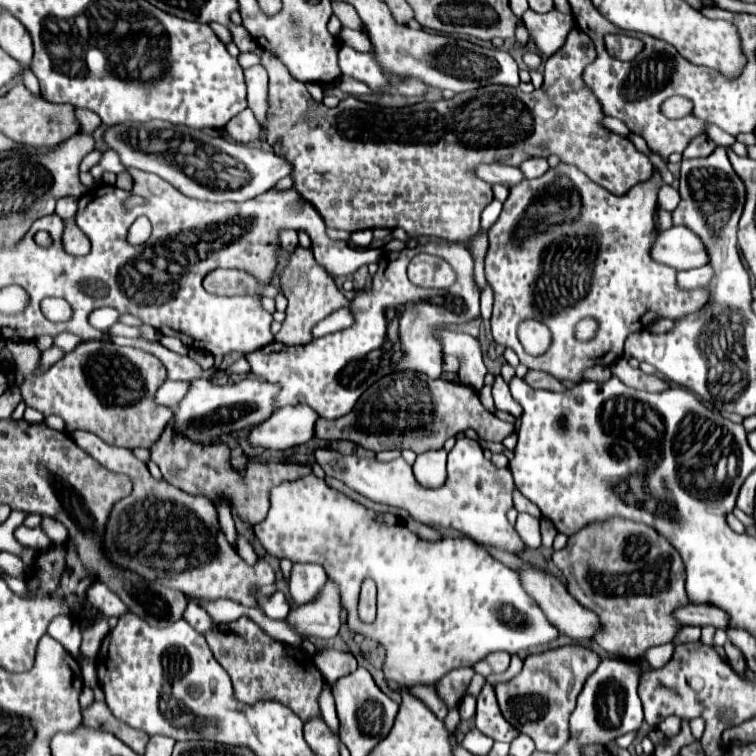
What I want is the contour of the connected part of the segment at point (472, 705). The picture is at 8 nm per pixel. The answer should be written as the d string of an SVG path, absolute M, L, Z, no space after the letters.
M467 695L461 705L459 705L459 714L462 721L469 720L475 715L476 711L476 697Z

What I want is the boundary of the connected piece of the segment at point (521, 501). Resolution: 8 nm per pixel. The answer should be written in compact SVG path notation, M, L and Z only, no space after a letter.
M517 489L513 491L513 505L515 505L515 509L521 513L521 511L527 511L527 513L531 513L531 515L535 515L535 517L541 517L541 513L539 513L539 509L537 509L537 505L533 505L525 495L521 495Z

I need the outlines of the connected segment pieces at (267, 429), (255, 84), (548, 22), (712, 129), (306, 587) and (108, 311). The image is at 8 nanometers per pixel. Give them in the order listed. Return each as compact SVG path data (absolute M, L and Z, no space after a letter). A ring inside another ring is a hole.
M309 405L281 407L277 413L273 413L273 417L251 431L249 441L265 449L285 451L313 439L317 419L317 411L309 409Z
M261 65L245 69L245 85L249 109L255 113L257 121L263 123L267 113L267 71Z
M525 11L523 21L529 29L529 37L533 45L545 57L559 51L565 43L567 33L573 29L573 17L563 15L559 11L549 11L549 13Z
M705 125L705 133L707 133L717 145L721 145L721 147L729 147L729 145L735 143L735 137L729 135L729 133L725 133L725 131L721 131L717 125Z
M293 565L291 583L289 583L291 601L295 605L305 605L313 601L313 597L321 593L325 581L327 575L321 565Z
M99 307L99 309L95 309L95 311L89 315L89 323L91 323L95 329L107 333L107 329L117 321L117 317L119 317L119 313L117 313L115 309L111 309L111 307Z

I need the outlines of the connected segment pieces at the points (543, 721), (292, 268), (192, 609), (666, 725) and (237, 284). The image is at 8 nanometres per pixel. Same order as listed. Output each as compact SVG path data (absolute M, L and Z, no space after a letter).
M563 645L545 653L527 655L523 669L507 683L495 685L497 701L503 717L521 733L529 735L539 751L557 753L569 741L569 715L585 679L597 669L599 655L583 645Z
M303 247L295 249L289 265L283 269L281 289L289 301L289 305L287 305L287 319L283 323L283 329L277 333L275 339L285 345L307 345L309 341L313 341L311 329L321 319L325 319L329 313L333 313L339 307L349 307L349 299L337 289L333 277L327 273L327 269L321 267L315 261L313 253Z
M189 603L189 605L187 605L183 619L185 619L197 633L201 633L201 635L205 635L205 633L215 625L213 619L209 617L209 613L207 613L203 607L199 607L197 603Z
M667 717L667 719L659 725L659 729L661 729L667 737L675 737L675 735L681 731L681 719L679 719L679 717Z
M235 269L211 271L205 277L203 287L215 295L251 295L255 291L259 293L257 281L251 275Z

